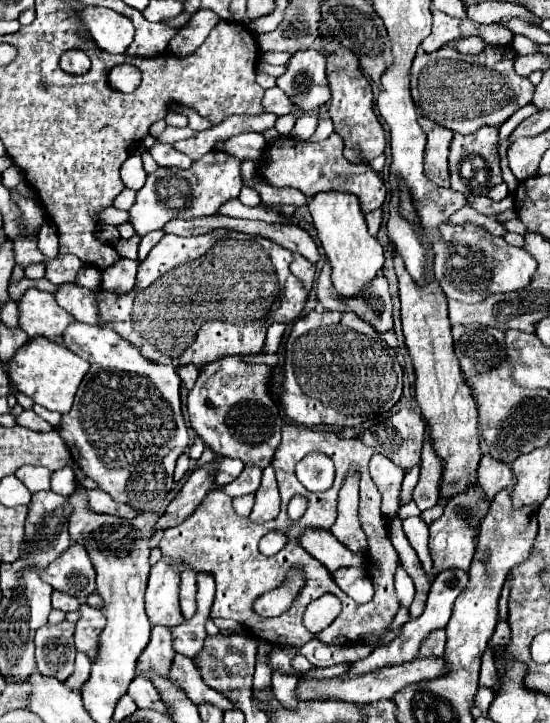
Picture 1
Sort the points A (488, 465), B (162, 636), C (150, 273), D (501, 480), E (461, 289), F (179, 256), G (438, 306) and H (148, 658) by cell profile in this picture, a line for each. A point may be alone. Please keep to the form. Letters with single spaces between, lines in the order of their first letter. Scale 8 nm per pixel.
A D
B H
C F
E
G

